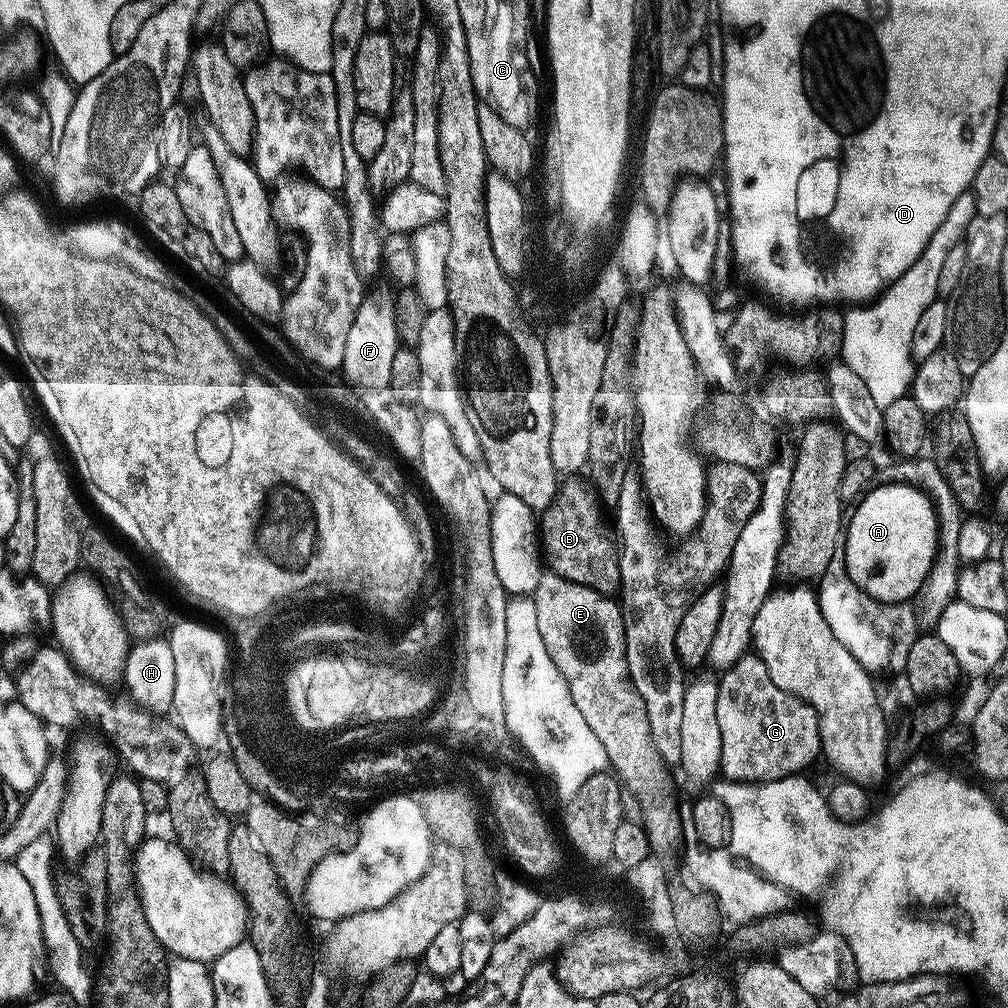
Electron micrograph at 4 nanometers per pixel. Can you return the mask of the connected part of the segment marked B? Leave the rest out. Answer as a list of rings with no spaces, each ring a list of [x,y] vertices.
[[[568,478],[559,485],[549,508],[543,509],[538,520],[539,543],[547,567],[570,582],[590,586],[605,594],[619,589],[618,548],[611,532],[600,518],[601,505],[595,491],[580,478]]]

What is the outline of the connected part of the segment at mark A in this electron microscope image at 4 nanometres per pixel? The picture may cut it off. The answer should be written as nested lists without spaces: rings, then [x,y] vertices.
[[[882,484],[865,492],[862,499],[855,507],[856,506],[857,508],[852,512],[852,517],[850,517],[849,520],[847,517],[846,531],[842,536],[842,558],[846,562],[850,578],[854,578],[854,582],[858,588],[861,588],[861,590],[870,594],[876,600],[883,600],[885,604],[901,604],[909,601],[912,598],[910,596],[914,595],[916,591],[919,593],[921,589],[925,587],[925,581],[929,574],[931,574],[932,564],[936,561],[936,551],[939,546],[939,518],[936,516],[936,507],[933,504],[931,497],[929,497],[923,489],[912,484]]]

